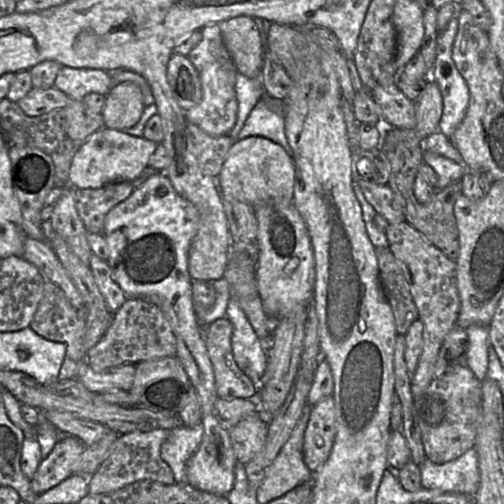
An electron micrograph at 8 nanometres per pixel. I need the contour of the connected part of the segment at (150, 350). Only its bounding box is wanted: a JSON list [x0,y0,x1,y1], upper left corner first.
[87,298,176,372]

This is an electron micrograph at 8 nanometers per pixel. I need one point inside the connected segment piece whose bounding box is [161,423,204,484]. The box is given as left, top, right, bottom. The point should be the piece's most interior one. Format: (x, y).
(182, 442)

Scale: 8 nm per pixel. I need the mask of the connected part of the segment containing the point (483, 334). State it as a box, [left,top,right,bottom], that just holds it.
[463,324,490,379]

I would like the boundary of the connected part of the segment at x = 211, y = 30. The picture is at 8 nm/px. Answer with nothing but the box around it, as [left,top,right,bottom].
[185,24,237,136]

